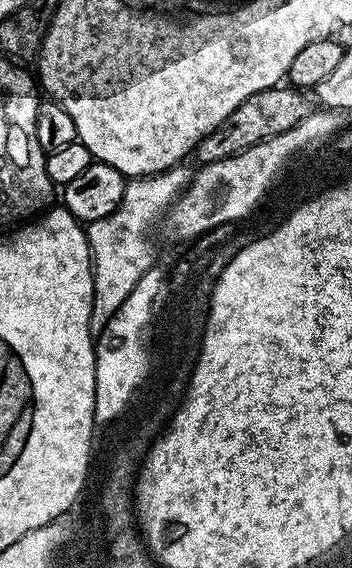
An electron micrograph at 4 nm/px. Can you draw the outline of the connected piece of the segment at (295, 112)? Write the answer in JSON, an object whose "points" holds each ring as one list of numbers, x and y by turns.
{"points":[[276,86,251,95,241,106,237,106,232,114,229,114,217,130,211,132,199,143,195,151,195,158,198,158,198,163,202,165,223,161,269,137,275,137,277,134,284,133,285,130,292,129,313,110,312,103,310,105,304,96,306,96,304,93,290,86]]}

